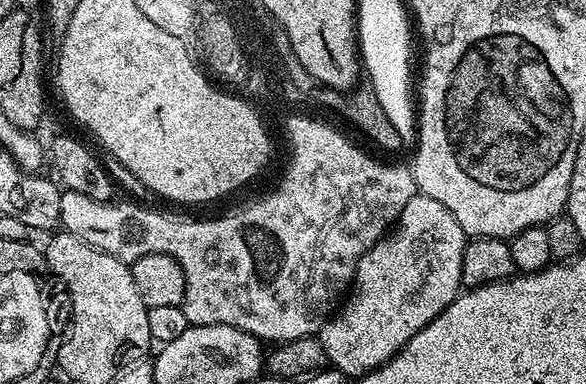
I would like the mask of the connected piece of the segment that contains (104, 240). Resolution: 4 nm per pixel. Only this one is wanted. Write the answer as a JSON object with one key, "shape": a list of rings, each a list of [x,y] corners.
{"shape":[[[287,117],[285,127],[287,128],[287,145],[291,148],[291,154],[287,157],[287,166],[284,167],[279,182],[268,193],[263,193],[260,197],[255,197],[252,201],[247,201],[244,205],[239,205],[236,209],[221,214],[220,217],[182,217],[179,213],[162,213],[159,209],[142,209],[141,206],[130,205],[127,201],[89,199],[89,195],[81,195],[77,191],[63,189],[59,194],[59,225],[77,239],[81,239],[85,243],[113,255],[113,259],[118,261],[130,263],[141,259],[141,255],[153,255],[154,253],[169,255],[173,259],[177,259],[177,263],[181,263],[181,267],[185,271],[185,299],[182,306],[188,326],[224,325],[225,327],[237,327],[241,331],[252,333],[254,337],[259,338],[260,342],[263,343],[268,343],[267,341],[282,343],[318,334],[328,317],[336,312],[337,306],[344,300],[345,294],[350,290],[355,280],[359,260],[399,220],[405,203],[409,203],[409,199],[417,196],[415,175],[408,166],[406,169],[403,165],[382,165],[381,162],[374,161],[369,154],[362,153],[349,138],[342,137],[339,134],[342,132],[332,125],[292,120]]]}

